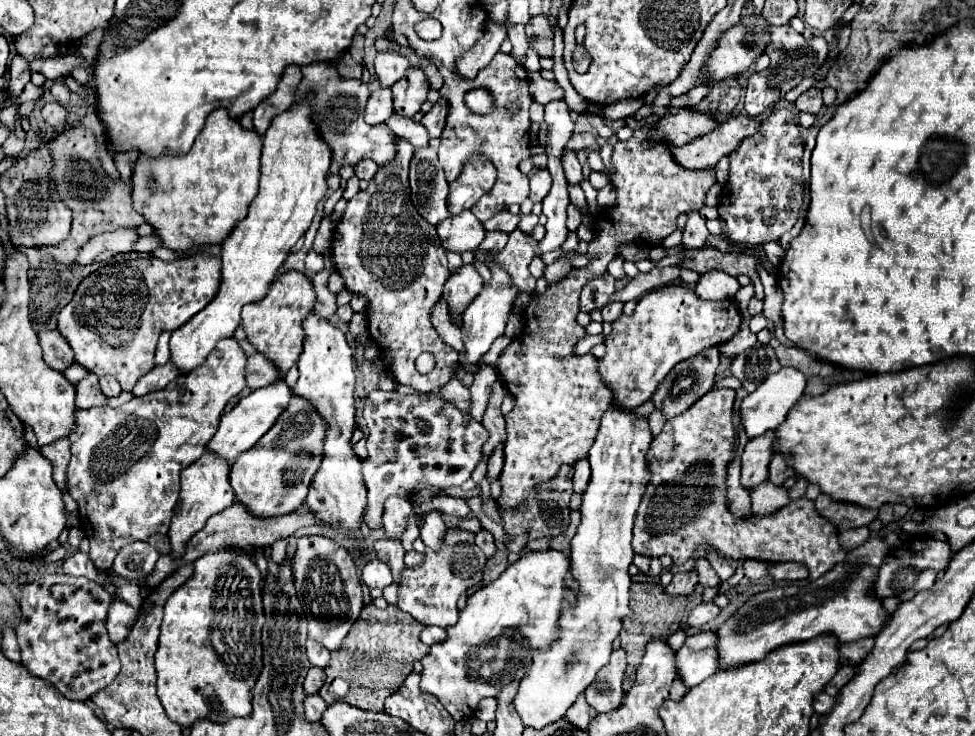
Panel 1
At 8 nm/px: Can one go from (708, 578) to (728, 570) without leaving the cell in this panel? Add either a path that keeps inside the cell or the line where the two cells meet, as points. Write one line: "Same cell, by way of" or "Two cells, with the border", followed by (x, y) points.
Two cells, with the border (704, 555), (707, 557), (707, 560), (709, 560), (709, 562), (711, 563), (713, 570), (717, 572), (719, 578), (722, 581)

